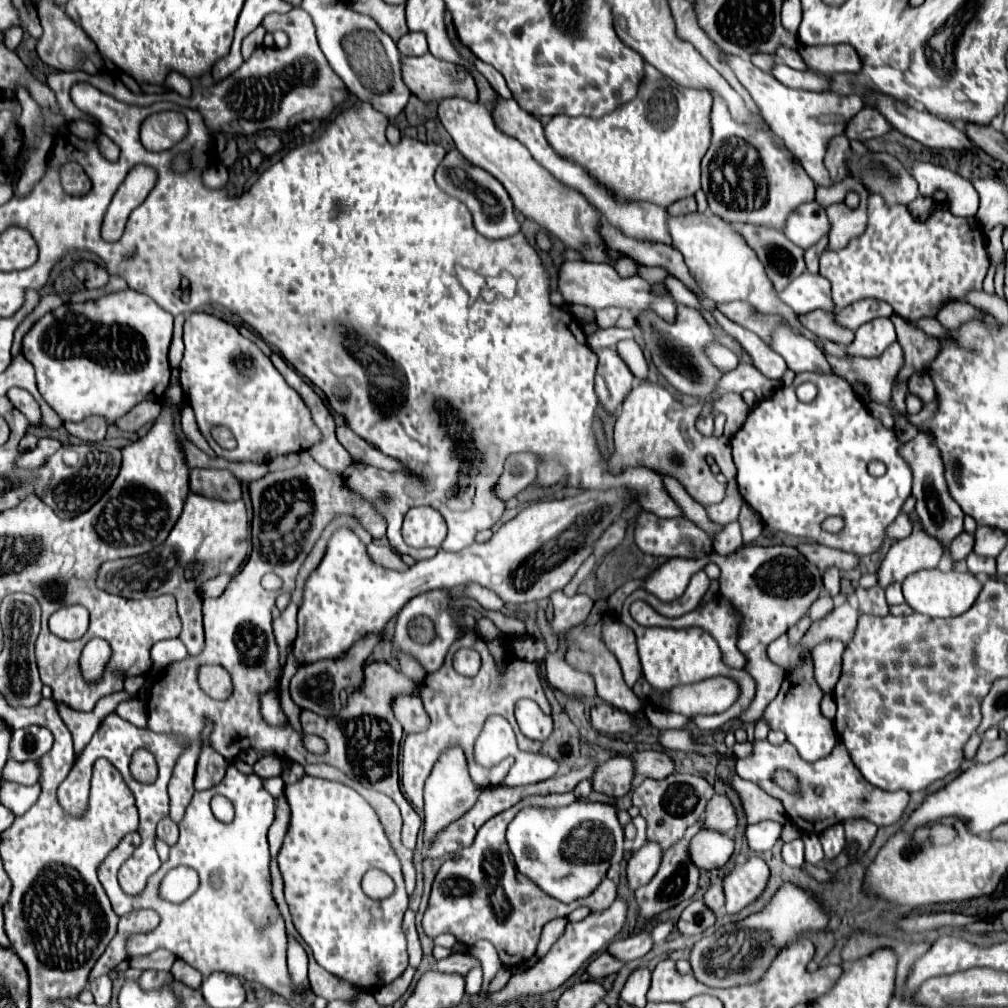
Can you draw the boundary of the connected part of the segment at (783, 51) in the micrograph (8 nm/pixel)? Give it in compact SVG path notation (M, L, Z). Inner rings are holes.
M781 46L781 48L777 50L777 56L781 58L781 62L783 62L783 64L787 64L787 66L791 66L791 68L807 70L807 66L805 66L803 58L799 56L799 52L797 52L795 48L785 48L785 46Z

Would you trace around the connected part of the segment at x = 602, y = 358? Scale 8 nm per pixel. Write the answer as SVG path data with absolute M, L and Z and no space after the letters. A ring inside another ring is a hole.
M611 348L597 350L599 366L595 374L595 394L599 404L609 412L617 412L633 388L633 374L619 354Z

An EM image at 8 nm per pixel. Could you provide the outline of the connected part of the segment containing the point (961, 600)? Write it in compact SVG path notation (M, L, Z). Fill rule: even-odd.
M931 568L931 570L913 572L903 580L905 602L915 612L921 612L925 616L939 616L939 618L959 616L959 614L967 612L973 606L973 602L977 600L981 588L983 588L983 584L977 576L973 576L971 572L959 572L959 570L941 572L939 568Z

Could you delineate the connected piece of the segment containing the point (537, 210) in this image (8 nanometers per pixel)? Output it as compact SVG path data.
M447 98L439 102L439 120L449 132L455 148L473 164L487 170L495 176L505 190L509 192L513 206L529 220L537 222L545 232L559 238L567 248L579 252L585 260L591 262L609 262L617 268L621 276L635 276L639 272L639 262L623 254L619 258L609 256L609 248L599 234L601 230L601 212L581 196L575 188L569 188L555 180L519 142L497 130L491 112L479 102L467 102L461 98Z

